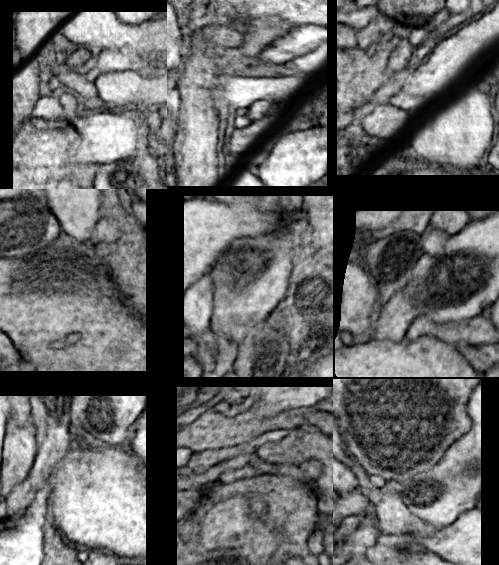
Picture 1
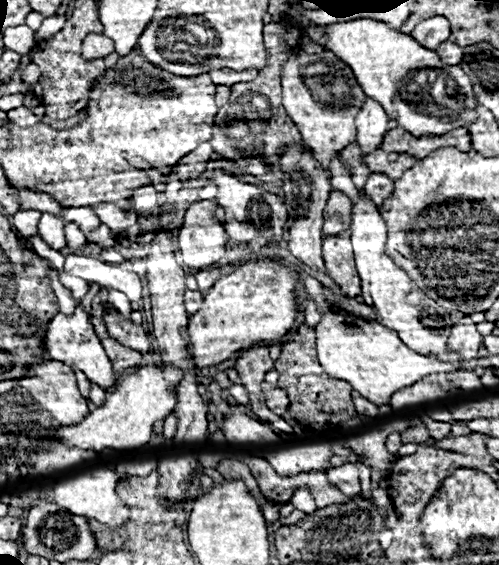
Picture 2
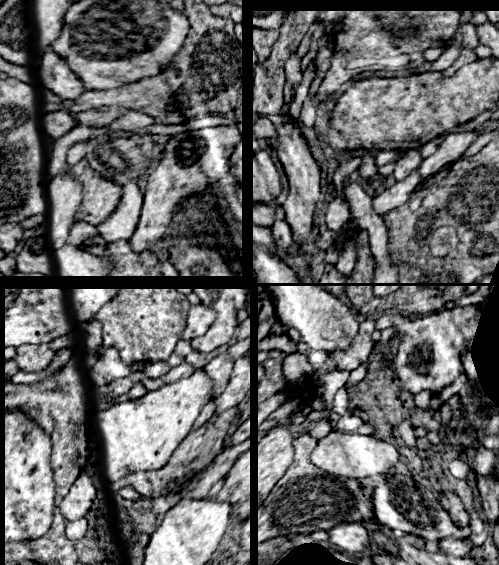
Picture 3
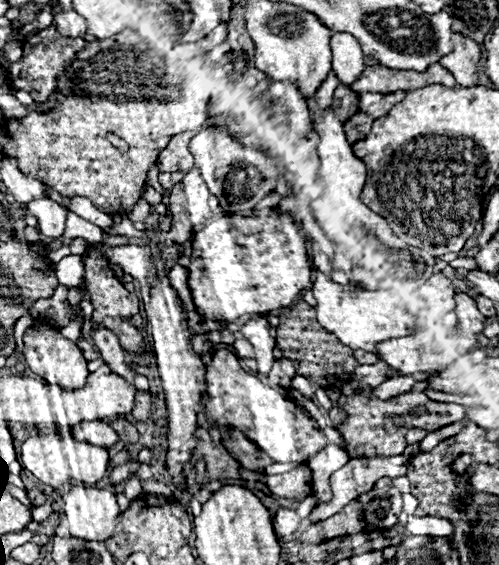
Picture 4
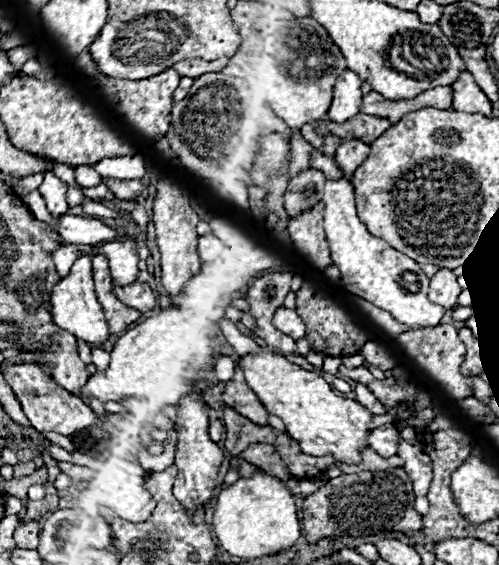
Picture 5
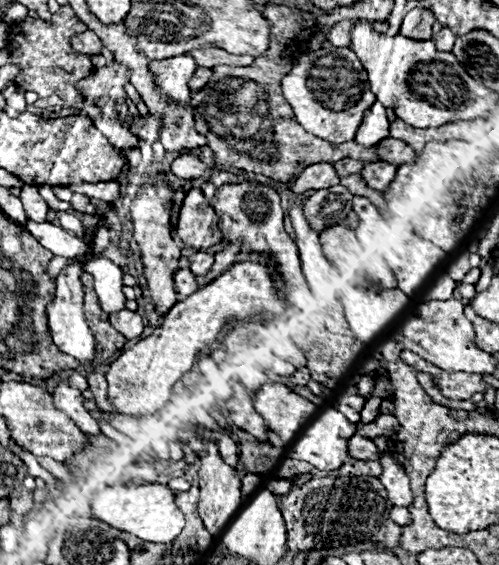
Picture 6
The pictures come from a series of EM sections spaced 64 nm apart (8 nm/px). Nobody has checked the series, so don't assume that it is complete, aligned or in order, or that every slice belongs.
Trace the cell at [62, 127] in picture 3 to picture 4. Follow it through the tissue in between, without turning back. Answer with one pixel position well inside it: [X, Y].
[360, 127]

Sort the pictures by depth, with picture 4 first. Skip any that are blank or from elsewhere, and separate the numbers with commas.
4, 1, 2, 5, 6, 3

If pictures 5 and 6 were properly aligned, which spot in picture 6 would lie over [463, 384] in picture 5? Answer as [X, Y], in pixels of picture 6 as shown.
[473, 357]

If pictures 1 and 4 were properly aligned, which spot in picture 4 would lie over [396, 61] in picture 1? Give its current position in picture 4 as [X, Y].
[343, 419]

